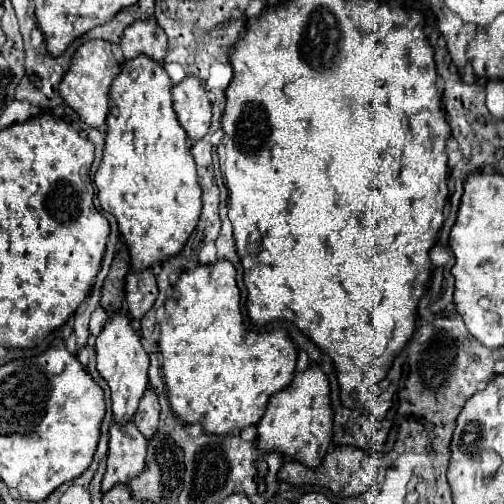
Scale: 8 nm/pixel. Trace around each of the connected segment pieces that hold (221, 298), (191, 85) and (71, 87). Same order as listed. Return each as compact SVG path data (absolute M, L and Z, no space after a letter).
M219 258L213 264L187 268L165 302L167 324L159 324L159 352L163 354L163 378L169 390L171 410L187 424L199 422L209 434L231 434L235 428L257 424L265 412L267 400L291 384L297 364L297 348L285 328L257 332L245 326L239 310L235 274L235 266L225 258Z
M185 76L173 86L173 110L179 124L185 128L191 140L199 140L207 134L211 124L211 100L205 84L197 76Z
M87 40L75 50L69 70L65 72L59 84L59 94L79 114L79 118L85 124L99 128L105 124L107 118L109 86L113 76L117 76L117 72L119 72L119 62L111 54L111 44L107 44L105 40Z

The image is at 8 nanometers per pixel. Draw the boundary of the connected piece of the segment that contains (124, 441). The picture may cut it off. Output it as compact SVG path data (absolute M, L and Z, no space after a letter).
M135 422L111 424L109 430L109 454L107 454L107 472L101 484L101 490L107 492L119 482L129 482L131 476L137 476L145 466L147 438L137 430Z

